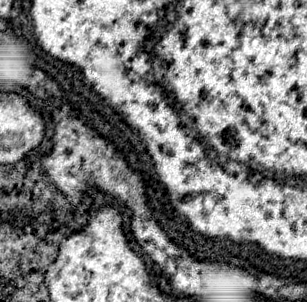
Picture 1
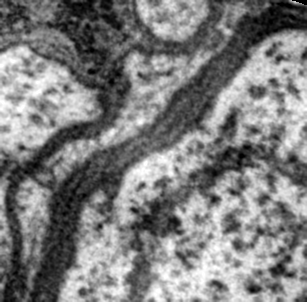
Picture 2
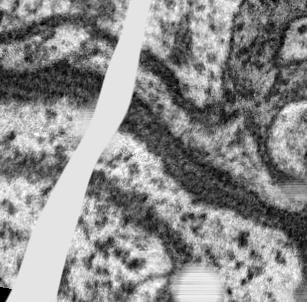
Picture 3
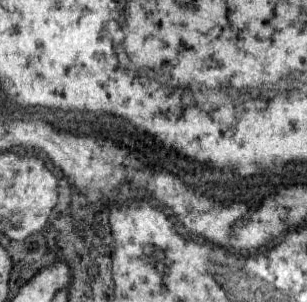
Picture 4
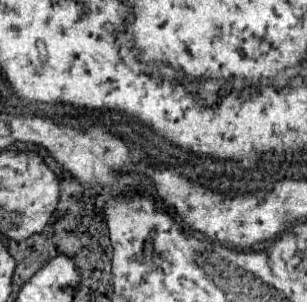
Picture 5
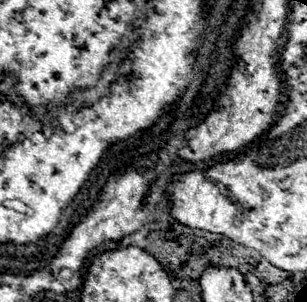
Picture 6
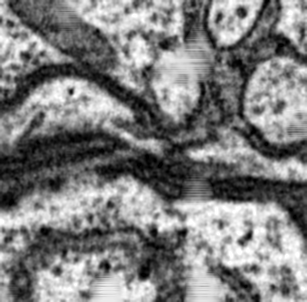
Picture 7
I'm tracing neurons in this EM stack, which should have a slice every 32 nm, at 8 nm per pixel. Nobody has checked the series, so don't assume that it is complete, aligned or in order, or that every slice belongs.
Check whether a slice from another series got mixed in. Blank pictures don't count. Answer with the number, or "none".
none

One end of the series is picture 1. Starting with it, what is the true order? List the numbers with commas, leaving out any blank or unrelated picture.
1, 2, 3, 4, 5, 6, 7

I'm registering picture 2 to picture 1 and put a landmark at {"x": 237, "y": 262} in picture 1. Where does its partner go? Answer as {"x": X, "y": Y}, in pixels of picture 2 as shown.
{"x": 46, "y": 239}

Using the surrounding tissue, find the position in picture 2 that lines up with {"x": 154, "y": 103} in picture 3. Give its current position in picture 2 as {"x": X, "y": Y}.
{"x": 93, "y": 157}

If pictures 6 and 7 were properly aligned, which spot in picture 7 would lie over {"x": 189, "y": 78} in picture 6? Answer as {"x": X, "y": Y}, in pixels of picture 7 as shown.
{"x": 73, "y": 160}

